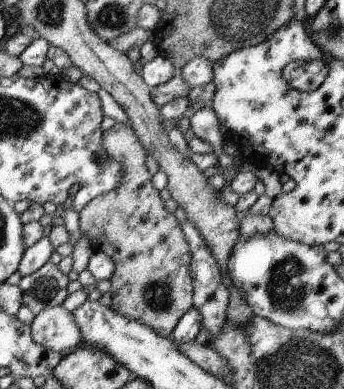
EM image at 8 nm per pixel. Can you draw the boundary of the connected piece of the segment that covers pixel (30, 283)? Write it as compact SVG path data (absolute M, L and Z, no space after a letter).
M46 261L34 273L25 275L18 283L21 291L21 305L25 305L35 316L47 307L60 306L66 299L68 277L58 265Z

